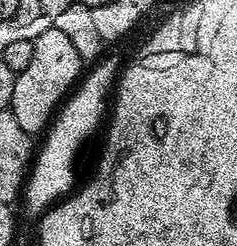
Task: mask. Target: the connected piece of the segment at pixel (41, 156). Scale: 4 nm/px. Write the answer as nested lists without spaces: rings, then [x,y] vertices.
[[[108,56],[103,57],[63,101],[43,137],[44,144],[39,154],[37,151],[35,155],[22,194],[24,208],[33,218],[39,217],[73,189],[78,156],[97,128],[105,108],[107,111],[112,85],[122,66],[118,57]]]

